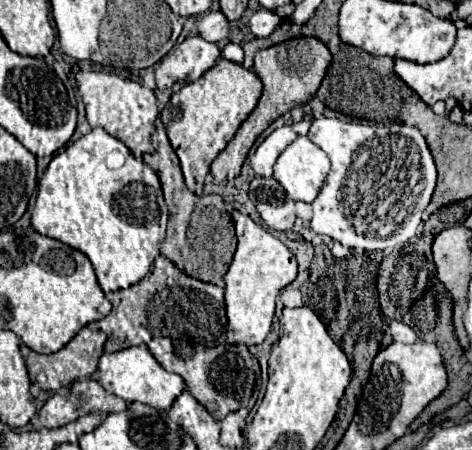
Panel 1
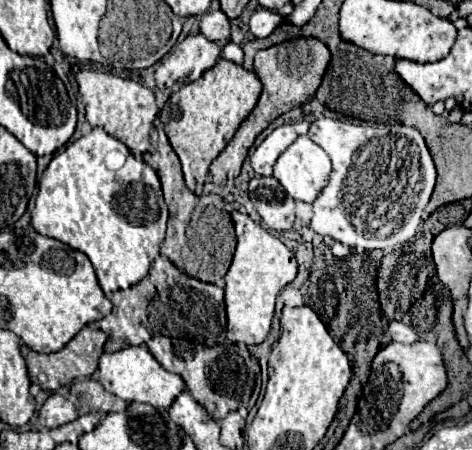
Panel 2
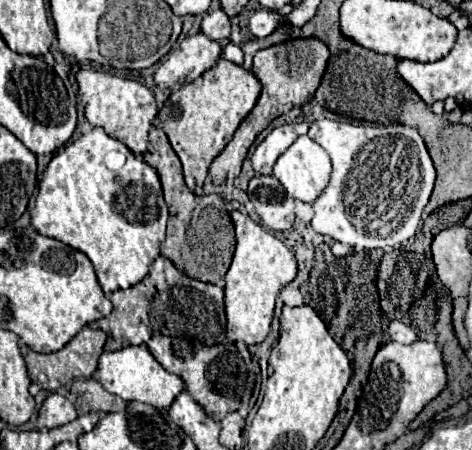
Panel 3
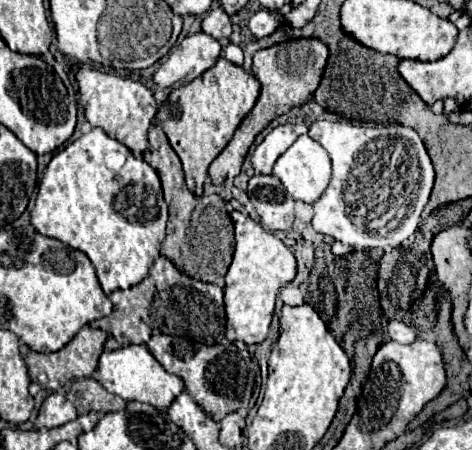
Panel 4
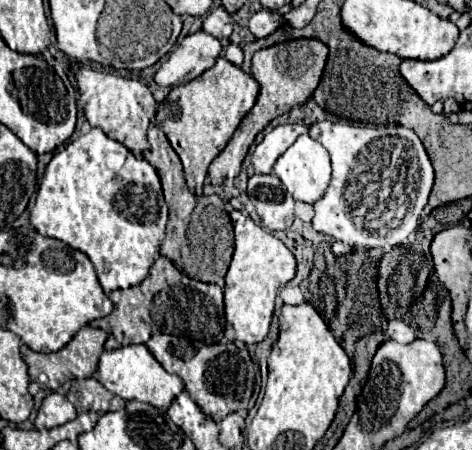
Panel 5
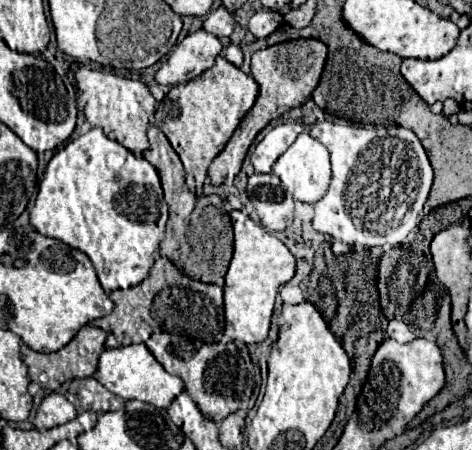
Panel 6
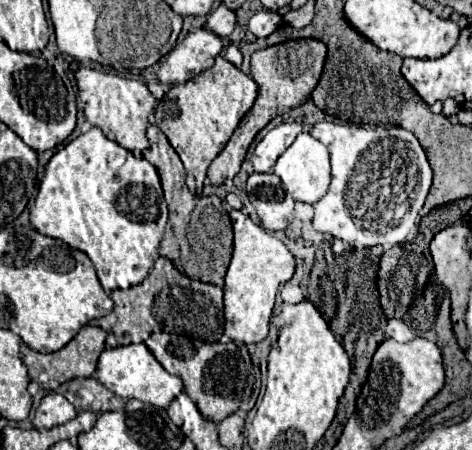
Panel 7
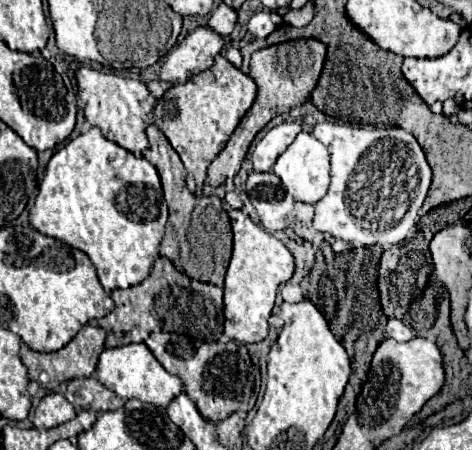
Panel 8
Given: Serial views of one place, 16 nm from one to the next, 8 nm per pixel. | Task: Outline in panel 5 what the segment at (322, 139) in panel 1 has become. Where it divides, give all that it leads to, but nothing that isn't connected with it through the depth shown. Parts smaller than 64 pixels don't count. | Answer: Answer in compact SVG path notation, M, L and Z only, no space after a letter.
M349 121L314 122L308 132L314 140L318 140L332 158L332 180L326 194L314 202L314 220L312 226L316 232L328 234L352 248L396 248L404 244L420 226L422 208L428 202L432 184L434 184L434 168L426 154L422 140L412 132L412 128L404 126L359 126Z

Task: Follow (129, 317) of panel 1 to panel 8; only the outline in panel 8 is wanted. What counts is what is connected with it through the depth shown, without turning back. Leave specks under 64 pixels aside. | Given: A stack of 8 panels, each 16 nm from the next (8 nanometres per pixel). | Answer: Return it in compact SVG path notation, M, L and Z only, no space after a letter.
M162 256L154 262L152 272L144 282L128 290L114 290L110 296L114 300L114 310L100 320L90 322L108 332L106 348L144 342L154 330L176 332L204 342L216 342L224 330L222 288L188 278L186 274L178 272L168 258Z

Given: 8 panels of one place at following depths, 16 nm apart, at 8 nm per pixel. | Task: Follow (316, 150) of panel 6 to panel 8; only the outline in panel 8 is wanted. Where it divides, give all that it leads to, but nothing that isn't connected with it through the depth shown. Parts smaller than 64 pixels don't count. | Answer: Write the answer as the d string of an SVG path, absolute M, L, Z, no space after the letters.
M300 132L296 136L296 140L280 154L280 158L276 160L272 172L282 180L282 184L286 186L286 190L292 194L294 200L316 204L328 192L328 186L330 186L330 158L328 158L328 150L312 134Z

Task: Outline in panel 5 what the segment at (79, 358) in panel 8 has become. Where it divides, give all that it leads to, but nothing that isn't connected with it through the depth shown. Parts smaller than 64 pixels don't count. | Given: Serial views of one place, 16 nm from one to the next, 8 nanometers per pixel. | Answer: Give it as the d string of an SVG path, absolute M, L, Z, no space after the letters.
M84 326L62 350L58 352L52 352L52 354L40 354L40 352L34 352L30 350L28 346L22 346L20 352L22 352L22 358L28 366L28 374L30 374L30 380L32 382L38 382L38 374L44 372L48 374L48 384L46 388L50 391L56 391L62 384L70 382L70 380L76 380L76 378L88 378L94 374L96 366L98 366L98 358L104 350L104 342L106 342L108 334L100 328L90 328L90 326Z

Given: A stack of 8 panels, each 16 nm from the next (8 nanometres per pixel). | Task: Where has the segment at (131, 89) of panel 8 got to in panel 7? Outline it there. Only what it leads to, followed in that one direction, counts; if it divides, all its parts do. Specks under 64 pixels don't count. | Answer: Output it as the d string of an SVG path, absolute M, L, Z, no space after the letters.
M80 68L76 72L76 82L78 82L80 100L84 100L84 104L78 106L84 106L86 120L92 126L102 128L106 138L122 144L134 156L142 158L142 152L148 148L148 138L146 138L148 118L154 114L156 108L156 100L150 94L148 86L138 80L120 78L114 74L104 74L103 71L88 70L88 68Z

